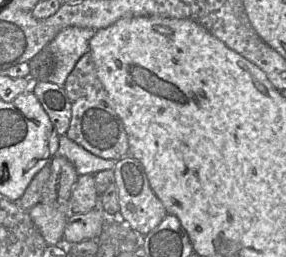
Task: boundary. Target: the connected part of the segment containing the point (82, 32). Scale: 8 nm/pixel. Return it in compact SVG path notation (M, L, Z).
M68 27L57 34L48 44L48 50L55 56L55 69L48 82L64 87L78 60L88 52L95 32L90 28Z

